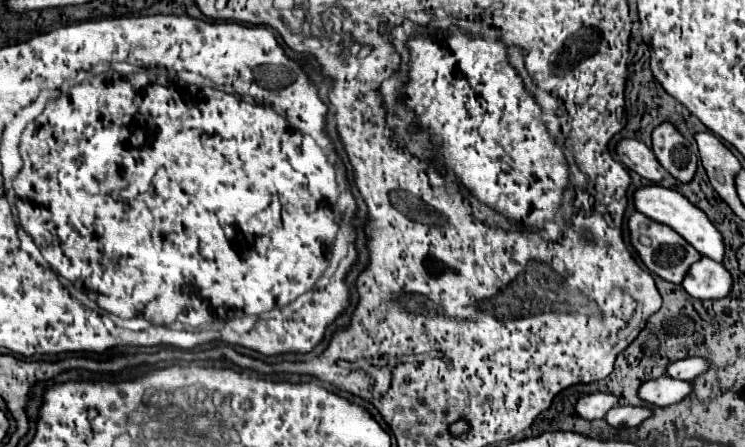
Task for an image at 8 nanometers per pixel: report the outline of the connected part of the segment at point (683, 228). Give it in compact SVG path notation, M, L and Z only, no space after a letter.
M660 184L654 186L644 186L640 190L636 190L634 194L634 204L636 210L646 214L648 218L662 222L670 228L674 228L680 236L684 236L702 256L708 256L712 260L722 262L724 260L724 244L722 244L722 234L714 228L714 224L710 224L710 218L698 208L694 206L690 200L686 200L686 196L682 196L680 192L672 190L672 188L664 188Z

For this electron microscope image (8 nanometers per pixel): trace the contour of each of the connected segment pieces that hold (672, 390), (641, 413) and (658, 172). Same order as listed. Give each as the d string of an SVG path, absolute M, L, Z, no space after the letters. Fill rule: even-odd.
M660 376L654 380L646 380L640 386L640 396L650 406L670 406L686 398L694 390L690 380L674 380L672 376Z
M642 404L642 406L616 406L606 414L608 424L620 428L620 426L638 426L648 416L654 414L654 408Z
M622 140L616 146L618 152L618 160L638 172L642 178L652 180L652 182L662 182L666 178L666 170L658 164L654 152L640 140Z

